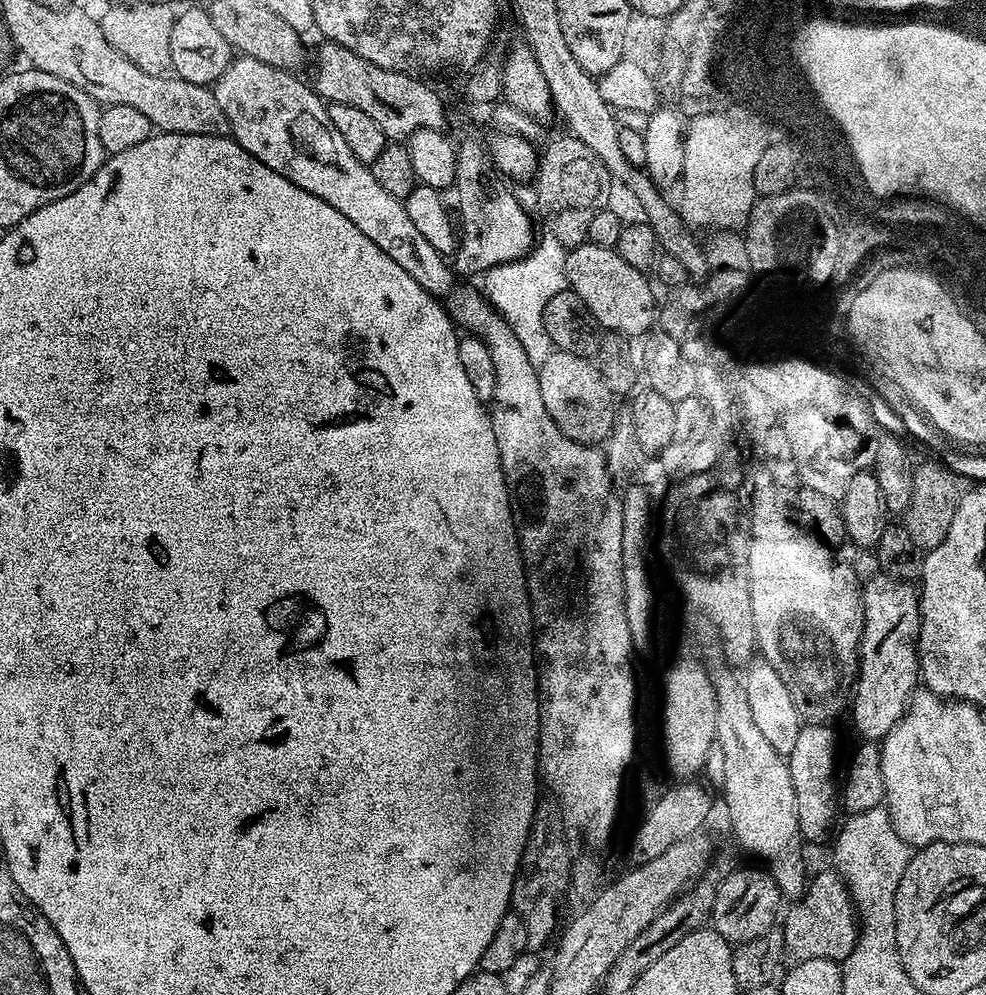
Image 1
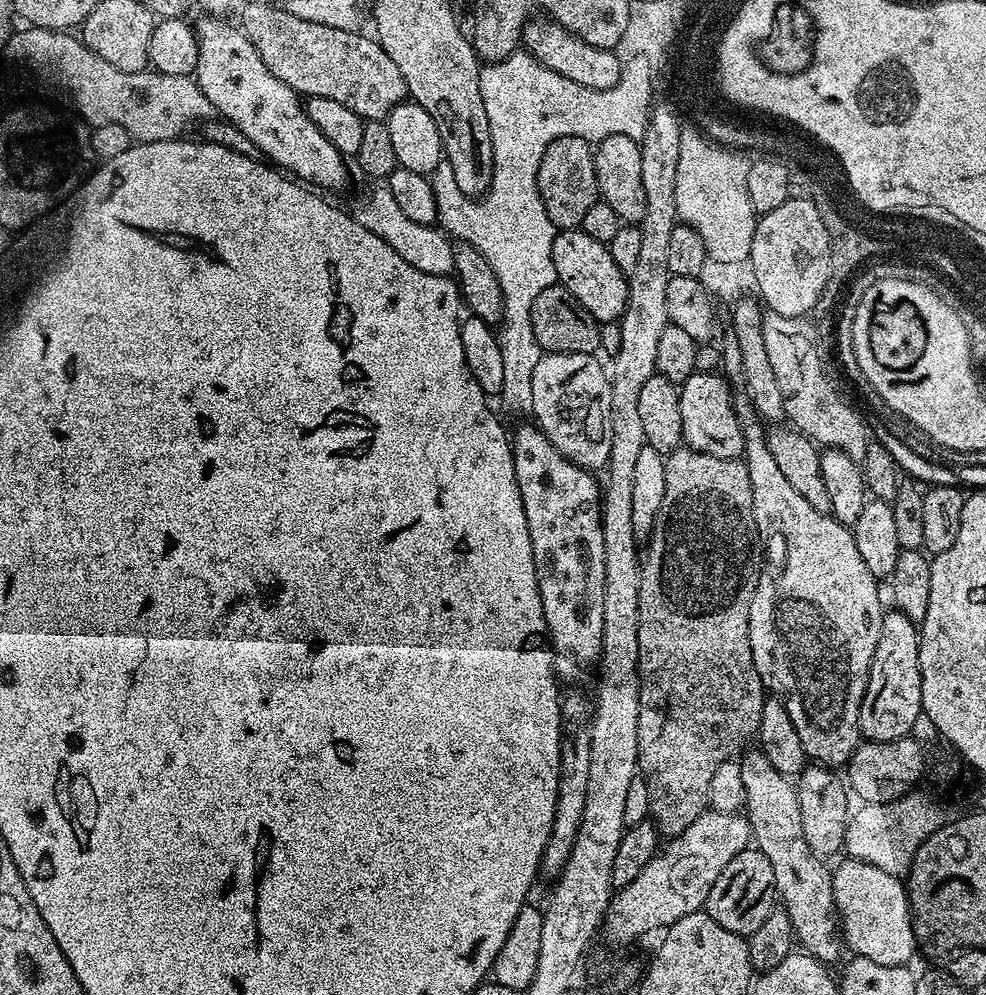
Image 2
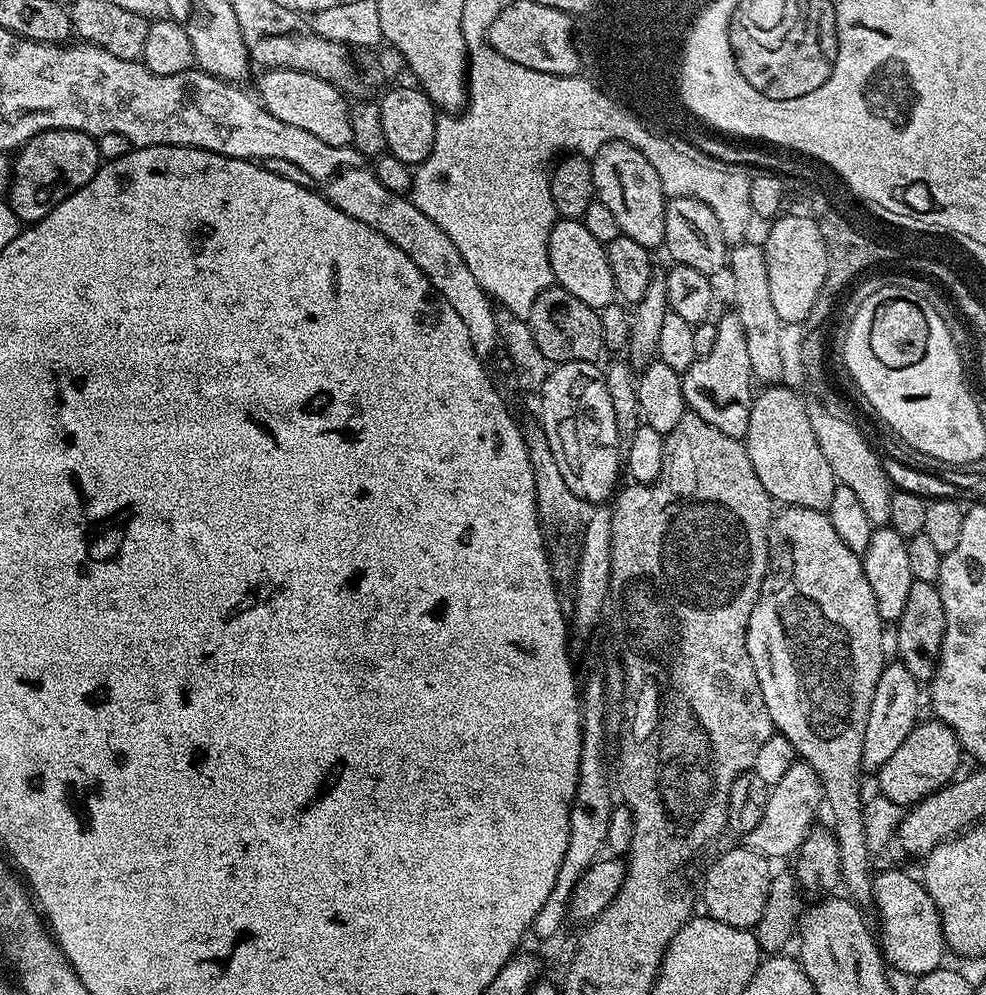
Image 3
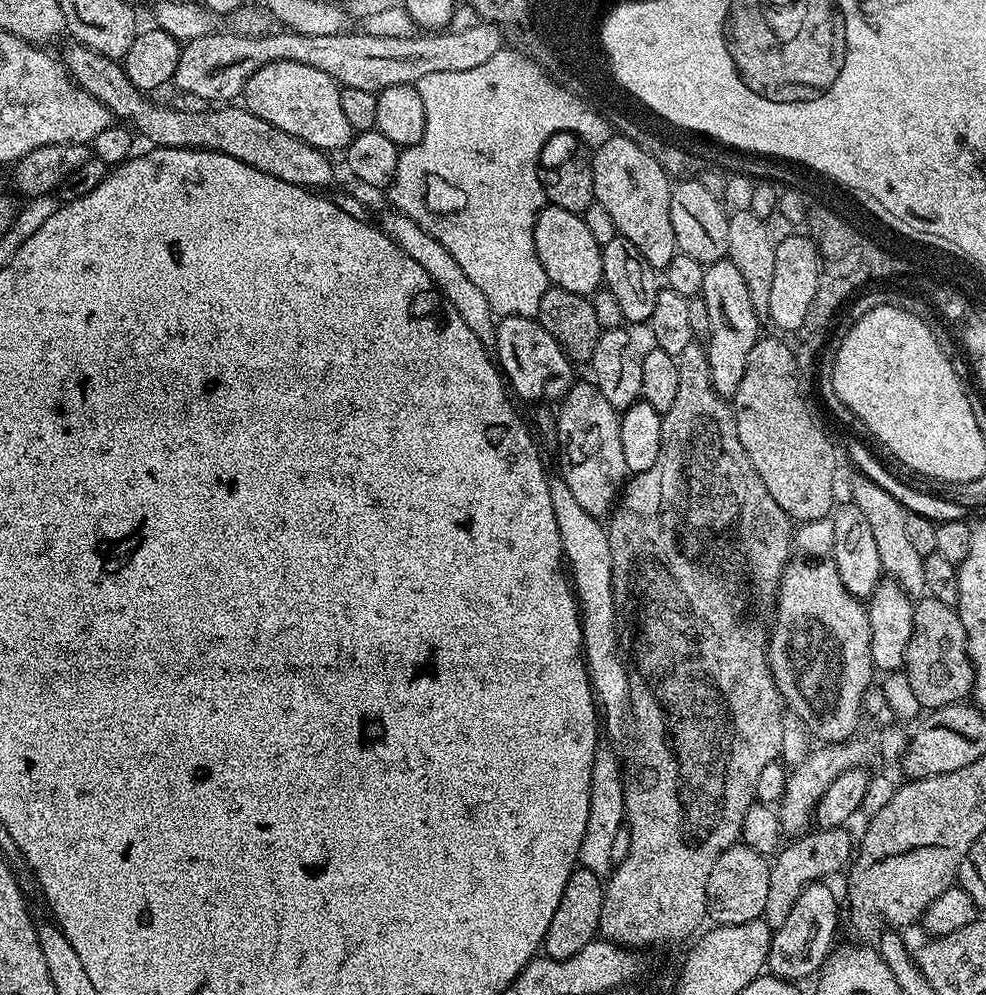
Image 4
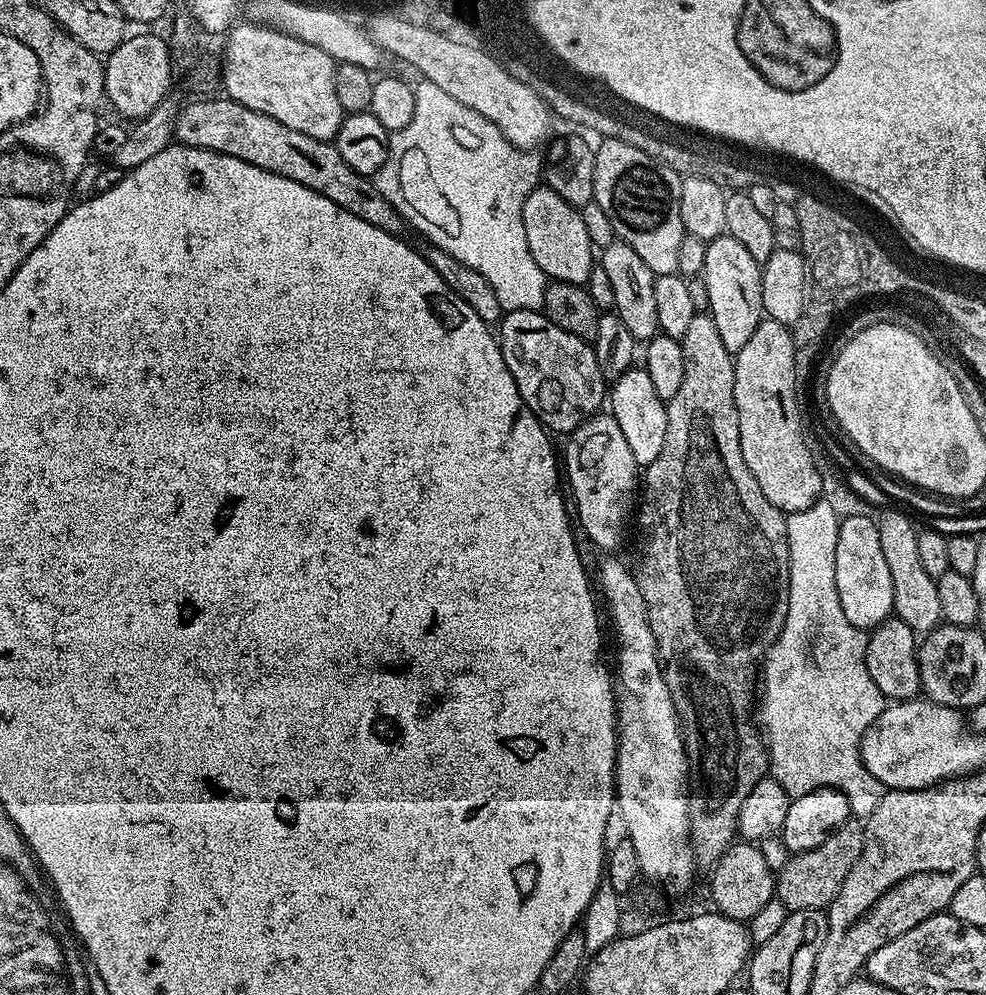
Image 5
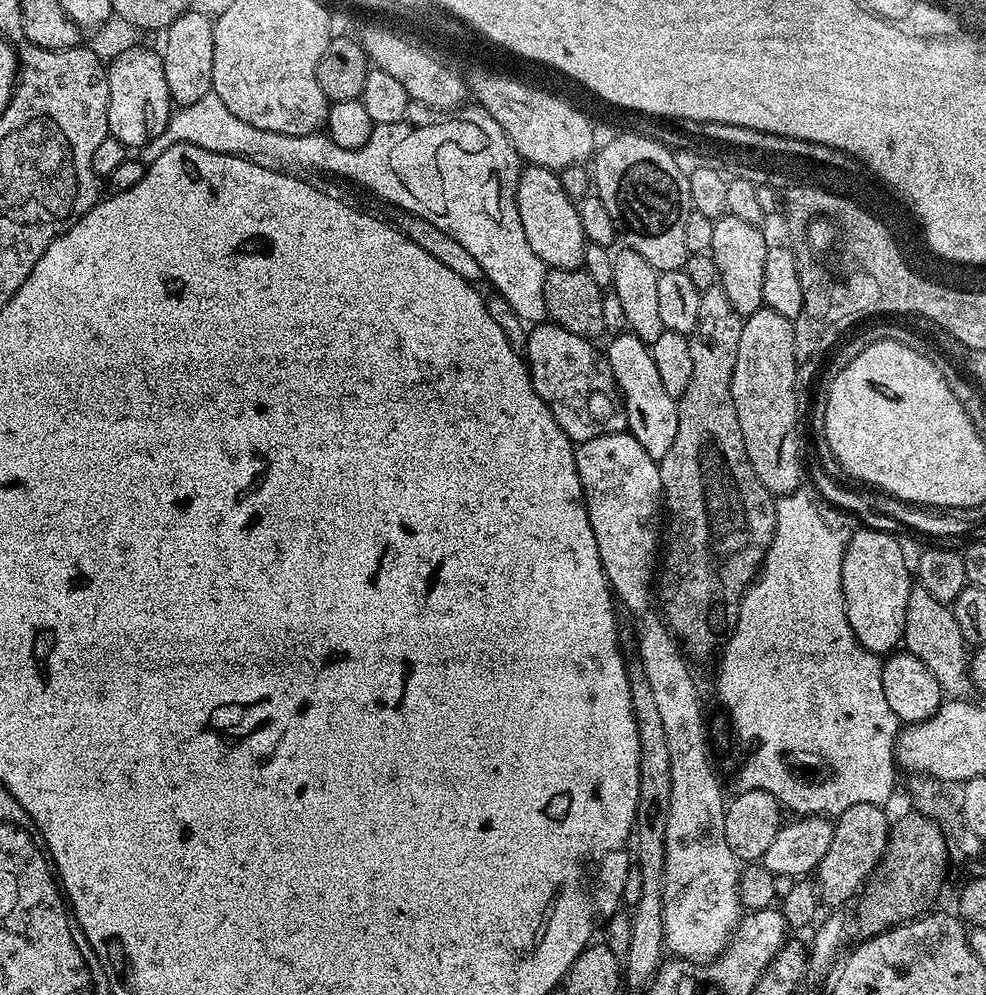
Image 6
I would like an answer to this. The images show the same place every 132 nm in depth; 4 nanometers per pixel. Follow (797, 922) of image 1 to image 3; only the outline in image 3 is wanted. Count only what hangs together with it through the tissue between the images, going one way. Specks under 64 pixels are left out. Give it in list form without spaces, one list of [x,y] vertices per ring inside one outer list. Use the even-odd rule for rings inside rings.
[[[892,868],[889,872],[877,871],[872,877],[872,899],[880,915],[878,943],[889,969],[897,968],[911,978],[930,974],[945,963],[944,931],[934,900],[923,883],[904,872]]]

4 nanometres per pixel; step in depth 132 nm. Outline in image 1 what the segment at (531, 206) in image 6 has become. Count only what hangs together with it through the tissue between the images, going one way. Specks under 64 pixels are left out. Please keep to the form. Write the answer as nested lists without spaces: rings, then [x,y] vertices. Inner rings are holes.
[[[585,242],[571,249],[566,258],[566,278],[568,288],[582,298],[601,329],[637,338],[640,335],[643,337],[657,323],[658,296],[656,300],[648,285],[649,277],[630,266],[630,262],[622,262],[615,248],[603,248]]]

